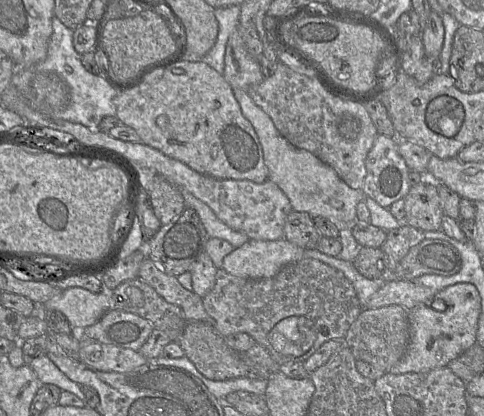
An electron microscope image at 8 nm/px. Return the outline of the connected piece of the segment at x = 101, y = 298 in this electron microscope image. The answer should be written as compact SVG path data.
M103 283L102 291L99 293L80 287L71 287L61 291L43 305L37 306L61 312L77 333L82 335L85 327L95 324L111 309L112 291L107 289Z

